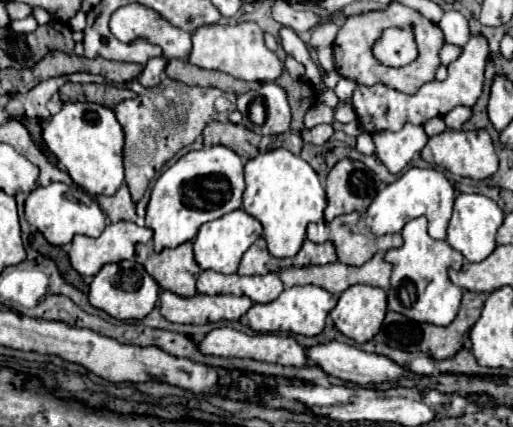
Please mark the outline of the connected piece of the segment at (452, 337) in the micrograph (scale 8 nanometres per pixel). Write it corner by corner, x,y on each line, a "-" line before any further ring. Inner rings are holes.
464,292
462,306
460,306
460,312
458,312
456,320
450,326
444,326
444,328
434,326
434,324
420,324
420,322
408,320
402,314
396,314
396,312
390,310
386,314
386,320
384,320
384,326
382,326
382,334
386,338
386,344
394,346
394,348
400,348
400,350
408,350
408,352
424,352
424,354
428,354
428,356
432,356
436,360
452,358
464,346
464,342
468,340
472,324
476,324
476,320
480,318
480,312
484,308
486,298
488,298
488,294

